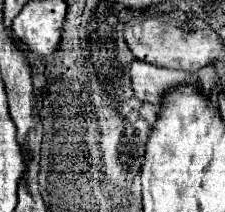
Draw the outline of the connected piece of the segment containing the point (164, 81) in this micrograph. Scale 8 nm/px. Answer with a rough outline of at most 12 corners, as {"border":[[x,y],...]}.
{"border":[[131,63],[131,87],[141,101],[161,103],[165,89],[199,79],[185,71]]}

